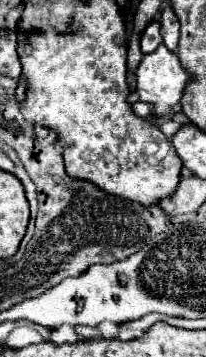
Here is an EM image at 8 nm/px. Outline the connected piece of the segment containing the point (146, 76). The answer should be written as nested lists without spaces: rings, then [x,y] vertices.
[[[164,44],[154,54],[144,54],[136,70],[136,94],[148,104],[174,106],[182,98],[188,72]]]

